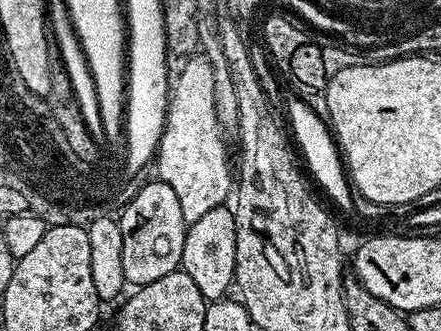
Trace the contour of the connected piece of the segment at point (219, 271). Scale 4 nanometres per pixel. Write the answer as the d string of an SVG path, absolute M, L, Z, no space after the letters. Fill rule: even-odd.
M226 205L210 209L185 230L180 269L193 278L194 285L206 301L221 300L231 290L236 275L237 221L235 212Z

